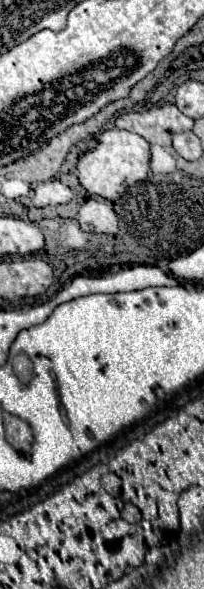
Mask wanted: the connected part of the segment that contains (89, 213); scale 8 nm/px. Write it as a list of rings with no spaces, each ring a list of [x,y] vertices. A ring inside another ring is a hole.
[[[88,199],[78,211],[78,221],[90,233],[118,233],[118,217],[106,199]]]

